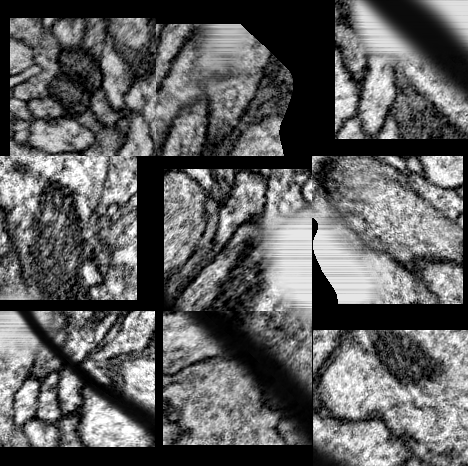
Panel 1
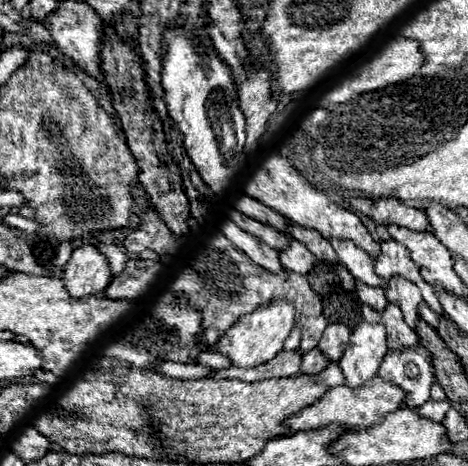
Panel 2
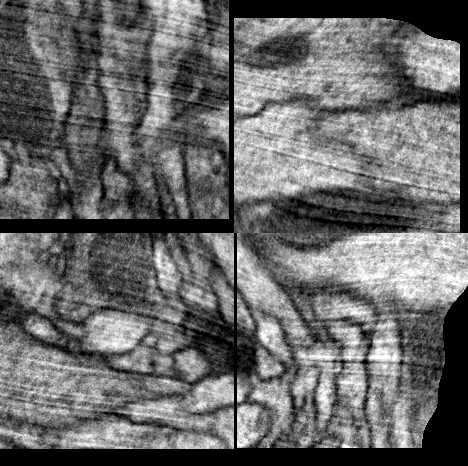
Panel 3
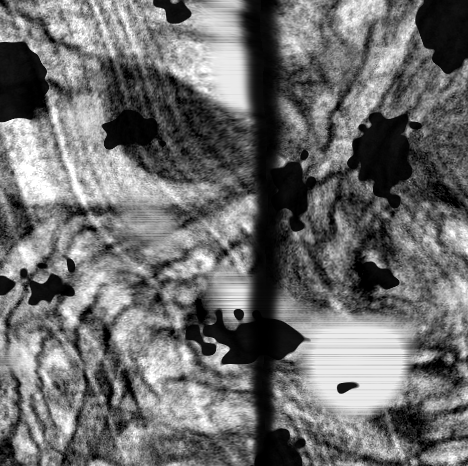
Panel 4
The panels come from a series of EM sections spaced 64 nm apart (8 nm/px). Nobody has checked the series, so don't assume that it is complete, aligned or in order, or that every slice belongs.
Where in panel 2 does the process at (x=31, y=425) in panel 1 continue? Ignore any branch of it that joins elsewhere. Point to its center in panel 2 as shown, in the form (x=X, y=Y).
(x=299, y=258)

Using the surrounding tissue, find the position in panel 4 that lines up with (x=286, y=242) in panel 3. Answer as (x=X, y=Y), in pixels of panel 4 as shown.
(x=193, y=180)

